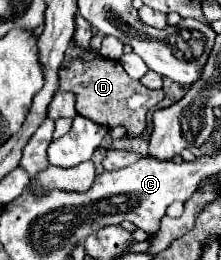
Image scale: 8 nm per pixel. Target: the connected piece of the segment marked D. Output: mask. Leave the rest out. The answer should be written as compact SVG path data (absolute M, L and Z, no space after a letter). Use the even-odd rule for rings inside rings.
M73 60L69 68L61 70L59 92L73 92L77 96L77 112L105 128L125 126L127 136L139 136L145 130L147 112L157 106L163 98L163 90L149 90L139 80L129 78L121 62L115 60Z

